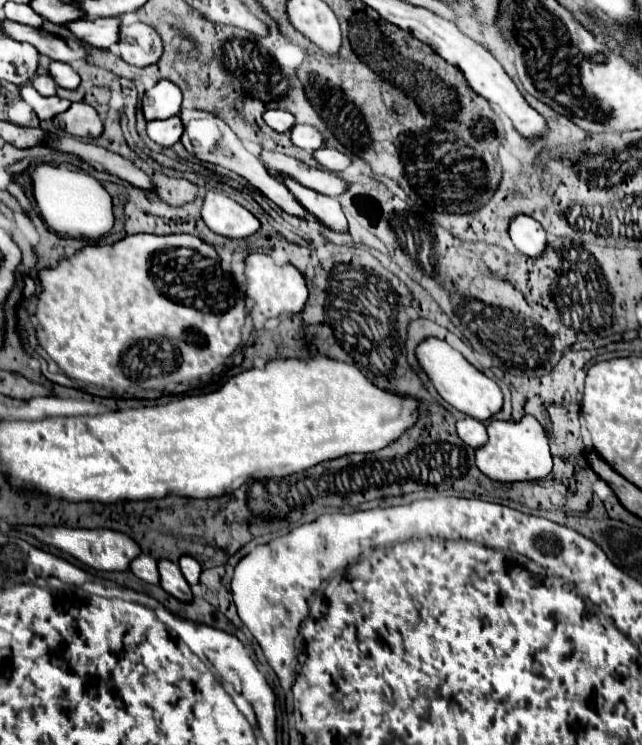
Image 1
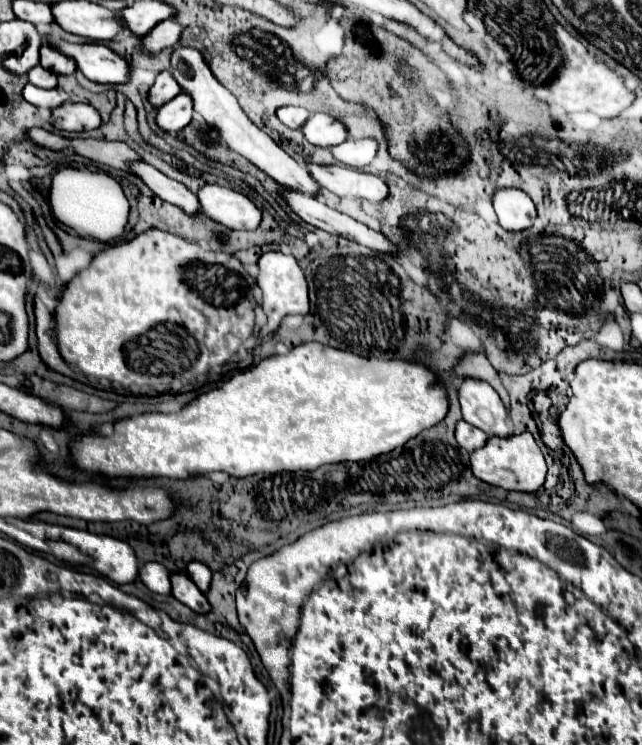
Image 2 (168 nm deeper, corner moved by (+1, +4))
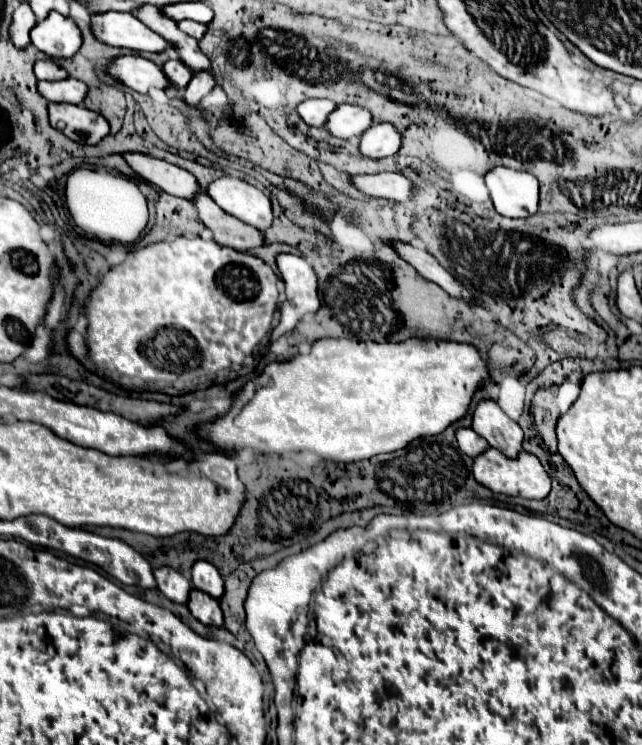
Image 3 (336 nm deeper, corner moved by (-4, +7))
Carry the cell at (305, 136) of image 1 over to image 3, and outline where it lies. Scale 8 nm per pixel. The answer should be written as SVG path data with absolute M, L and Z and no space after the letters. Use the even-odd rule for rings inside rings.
M339 104L335 112L331 112L327 120L327 130L337 138L359 138L373 124L371 112L363 106L355 104Z

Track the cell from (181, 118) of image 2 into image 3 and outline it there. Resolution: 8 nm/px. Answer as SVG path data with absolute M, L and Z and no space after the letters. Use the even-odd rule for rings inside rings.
M197 72L191 82L187 84L187 90L185 90L185 100L189 106L197 106L201 104L203 96L215 86L215 80L213 80L213 74L211 72Z

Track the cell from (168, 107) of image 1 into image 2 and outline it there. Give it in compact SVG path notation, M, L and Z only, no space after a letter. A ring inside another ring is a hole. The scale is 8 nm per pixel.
M162 71L156 77L156 83L152 85L152 89L148 93L148 101L150 101L150 105L154 105L158 109L158 107L166 105L170 99L174 99L180 93L182 93L182 89L180 89L178 81L168 71Z

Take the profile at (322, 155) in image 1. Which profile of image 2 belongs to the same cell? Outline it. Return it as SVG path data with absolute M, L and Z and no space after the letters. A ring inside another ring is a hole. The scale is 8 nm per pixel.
M346 139L344 143L332 147L330 151L344 165L364 167L374 159L376 149L378 149L378 145L372 139Z

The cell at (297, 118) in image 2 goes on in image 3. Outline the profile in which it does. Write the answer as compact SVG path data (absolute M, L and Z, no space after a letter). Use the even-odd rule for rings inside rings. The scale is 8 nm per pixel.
M311 98L299 104L299 114L301 118L309 124L309 126L325 126L329 112L333 112L337 108L337 104L333 100L323 100L323 98Z

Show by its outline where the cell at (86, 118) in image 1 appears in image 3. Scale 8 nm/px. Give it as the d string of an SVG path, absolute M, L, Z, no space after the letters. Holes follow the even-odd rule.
M49 104L49 120L53 128L79 144L95 146L109 134L109 122L101 114L77 104Z

